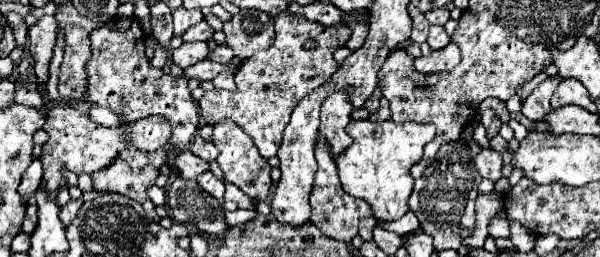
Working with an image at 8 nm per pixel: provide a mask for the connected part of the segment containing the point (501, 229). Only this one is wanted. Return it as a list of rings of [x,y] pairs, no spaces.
[[[500,217],[500,219],[492,219],[492,221],[490,221],[490,235],[492,235],[494,239],[498,239],[498,237],[510,237],[508,221],[506,221],[504,217]]]

